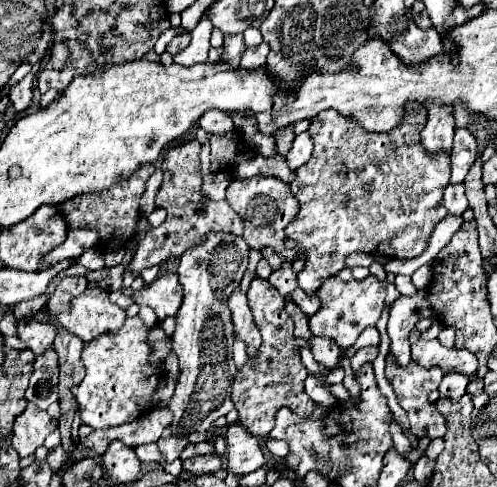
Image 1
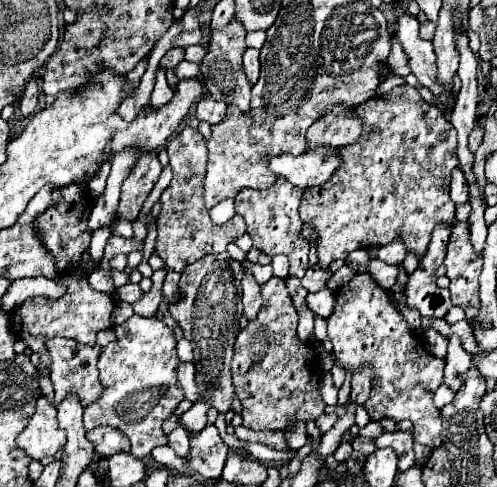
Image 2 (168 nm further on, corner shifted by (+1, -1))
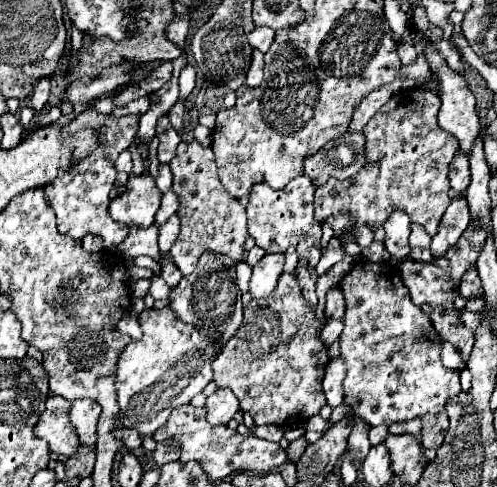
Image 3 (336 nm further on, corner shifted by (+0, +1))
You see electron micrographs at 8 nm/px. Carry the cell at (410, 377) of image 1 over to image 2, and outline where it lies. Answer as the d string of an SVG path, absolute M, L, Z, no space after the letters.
M356 274L336 292L334 312L326 318L326 328L332 352L344 368L358 370L366 362L374 366L372 394L364 404L370 420L380 420L382 416L390 416L396 422L410 420L418 444L430 448L440 446L442 416L432 396L442 384L444 360L432 356L420 336L412 336L404 316L390 304L386 290L370 274Z

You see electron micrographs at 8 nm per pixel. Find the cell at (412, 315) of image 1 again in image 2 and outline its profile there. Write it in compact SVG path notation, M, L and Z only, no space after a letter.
M450 224L436 228L426 256L420 260L420 266L406 282L406 306L420 312L426 318L444 318L452 308L448 290L436 286L436 268L444 260L446 244L450 236Z

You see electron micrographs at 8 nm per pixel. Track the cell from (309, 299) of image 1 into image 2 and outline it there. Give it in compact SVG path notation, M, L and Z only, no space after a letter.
M324 288L324 290L316 292L316 294L308 294L306 304L316 316L328 318L330 312L332 312L332 304L334 304L334 292L330 288Z

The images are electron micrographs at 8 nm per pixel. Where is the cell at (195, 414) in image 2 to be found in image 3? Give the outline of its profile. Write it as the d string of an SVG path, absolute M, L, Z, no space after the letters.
M219 388L207 398L207 418L211 424L227 424L239 410L239 400L229 388Z

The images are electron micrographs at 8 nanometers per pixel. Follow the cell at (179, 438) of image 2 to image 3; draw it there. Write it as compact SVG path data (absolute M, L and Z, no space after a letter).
M157 444L155 452L153 452L153 460L157 466L163 466L167 462L173 462L173 460L179 460L179 448L169 448L165 444Z

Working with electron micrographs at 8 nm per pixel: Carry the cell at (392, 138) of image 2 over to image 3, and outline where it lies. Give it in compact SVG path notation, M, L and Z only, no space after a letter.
M401 90L401 94L395 94L369 122L367 122L367 158L369 162L365 164L365 168L349 178L349 180L329 180L327 184L323 184L321 188L315 190L315 216L317 220L325 220L331 214L339 214L339 212L347 212L349 220L355 220L357 226L349 228L349 236L347 240L355 240L357 232L363 224L367 224L369 228L373 226L383 226L387 216L395 210L401 208L403 212L407 212L407 216L421 224L431 236L437 234L441 216L445 212L445 208L449 206L449 162L453 160L453 156L457 154L459 146L457 140L451 134L445 134L445 130L439 128L437 124L437 114L439 114L439 106L441 106L441 98L435 92L427 92L427 90Z

